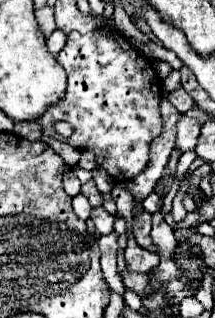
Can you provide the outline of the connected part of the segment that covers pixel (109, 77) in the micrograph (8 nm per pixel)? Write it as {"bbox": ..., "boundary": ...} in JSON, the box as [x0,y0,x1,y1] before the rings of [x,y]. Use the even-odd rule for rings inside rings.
{"bbox":[35,28,161,182],"boundary":[[[99,28],[89,34],[71,32],[67,36],[65,48],[57,54],[57,62],[65,68],[67,90],[57,104],[49,106],[45,114],[35,120],[41,126],[43,134],[67,142],[77,150],[93,152],[97,166],[105,168],[115,182],[127,182],[135,178],[147,166],[149,142],[161,132],[161,116],[159,116],[161,80],[157,78],[153,64],[143,54],[139,54],[129,44],[129,40],[123,34],[119,34],[115,28]],[[55,120],[69,122],[73,126],[73,136],[63,138],[61,134],[57,134],[51,126]]]}

